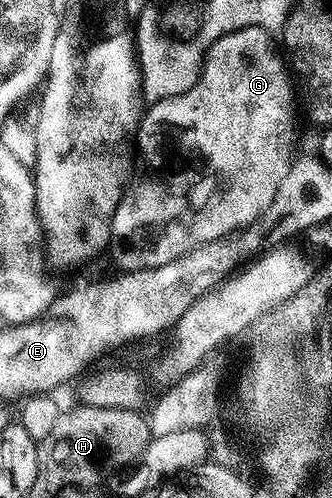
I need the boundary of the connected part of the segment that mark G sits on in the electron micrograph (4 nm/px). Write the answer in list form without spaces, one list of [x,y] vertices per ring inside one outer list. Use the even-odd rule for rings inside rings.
[[[251,26],[217,38],[206,48],[199,77],[187,91],[146,106],[145,112],[139,118],[139,128],[133,134],[133,168],[129,174],[129,184],[117,203],[117,211],[113,211],[111,235],[105,241],[108,251],[111,252],[111,261],[117,267],[116,270],[135,272],[138,269],[161,267],[162,264],[176,259],[179,255],[185,255],[202,244],[232,236],[257,222],[274,201],[277,187],[280,186],[281,179],[285,178],[285,173],[289,171],[293,162],[291,152],[295,149],[295,105],[291,102],[291,81],[287,78],[288,66],[285,61],[283,66],[271,37],[272,34],[268,30],[260,26]]]

